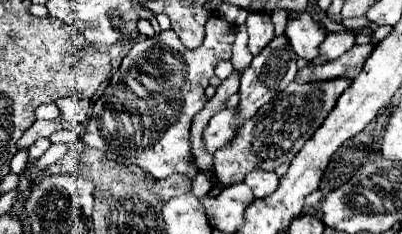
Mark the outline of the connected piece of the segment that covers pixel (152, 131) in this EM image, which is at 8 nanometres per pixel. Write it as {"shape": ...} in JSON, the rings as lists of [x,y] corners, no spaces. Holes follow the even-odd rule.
{"shape":[[[211,16],[211,18],[207,20],[207,24],[205,24],[205,40],[203,40],[203,44],[201,44],[199,48],[195,48],[195,50],[187,50],[187,48],[183,46],[183,42],[179,40],[179,36],[177,36],[177,34],[175,34],[173,30],[163,30],[161,34],[155,34],[155,36],[151,36],[151,38],[143,38],[143,40],[137,40],[137,44],[135,44],[135,46],[133,46],[133,48],[129,50],[129,54],[127,54],[127,56],[123,58],[123,62],[121,62],[121,66],[119,66],[119,70],[117,70],[117,72],[113,74],[113,80],[109,82],[109,86],[105,88],[105,92],[101,94],[101,98],[99,98],[99,100],[95,102],[95,106],[93,106],[93,110],[95,110],[95,112],[91,114],[91,120],[89,120],[89,124],[87,124],[87,130],[85,130],[85,134],[83,134],[83,144],[85,144],[85,146],[89,146],[89,148],[97,148],[97,150],[101,150],[101,152],[103,152],[103,154],[105,154],[105,156],[107,156],[109,160],[117,160],[117,158],[119,158],[119,162],[123,162],[123,164],[135,164],[135,166],[139,166],[139,168],[143,168],[145,172],[149,172],[149,174],[151,174],[151,176],[155,176],[155,178],[167,178],[169,174],[175,174],[175,172],[177,172],[177,174],[185,174],[185,176],[189,176],[189,178],[193,178],[193,176],[195,176],[195,174],[197,174],[199,170],[197,170],[197,168],[195,168],[195,164],[193,164],[193,158],[191,158],[191,146],[189,146],[189,128],[191,128],[191,120],[193,120],[193,116],[195,116],[195,114],[197,114],[197,112],[199,112],[199,110],[201,110],[201,108],[205,106],[205,102],[207,102],[207,96],[205,96],[205,88],[207,88],[207,84],[209,84],[209,78],[213,76],[213,70],[215,70],[215,66],[217,66],[217,62],[219,62],[219,60],[229,60],[229,58],[231,58],[231,44],[233,44],[233,40],[235,40],[235,26],[233,26],[233,24],[229,24],[227,20],[223,20],[221,16]],[[167,46],[175,46],[175,52],[171,52],[171,50],[167,50]],[[165,52],[171,52],[173,56],[179,56],[179,58],[181,58],[181,62],[183,62],[183,66],[185,66],[185,74],[173,74],[173,76],[169,76],[169,78],[167,78],[167,76],[153,76],[153,78],[151,78],[151,76],[147,76],[147,74],[145,74],[145,70],[153,70],[153,68],[155,68],[155,62],[159,62],[159,54],[165,54]],[[125,106],[145,106],[145,116],[141,116],[139,112],[129,112],[129,110],[125,110]]]}

